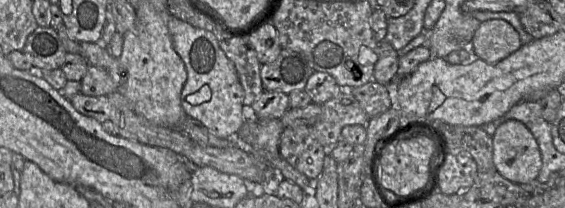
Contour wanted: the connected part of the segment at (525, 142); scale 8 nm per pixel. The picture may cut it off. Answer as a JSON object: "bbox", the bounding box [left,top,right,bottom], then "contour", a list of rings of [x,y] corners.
{"bbox":[493,120,542,184],"contour":[[[509,120],[498,127],[493,138],[495,169],[506,179],[528,184],[542,168],[538,142],[525,124]]]}

